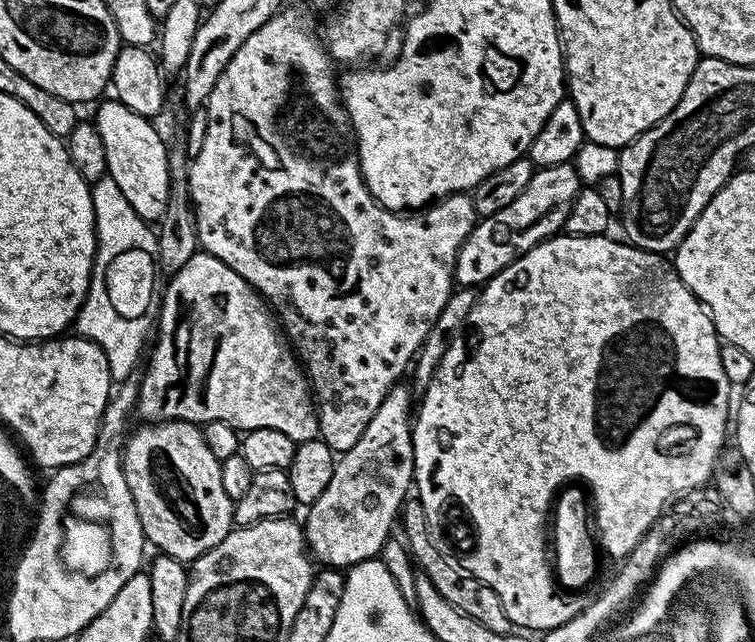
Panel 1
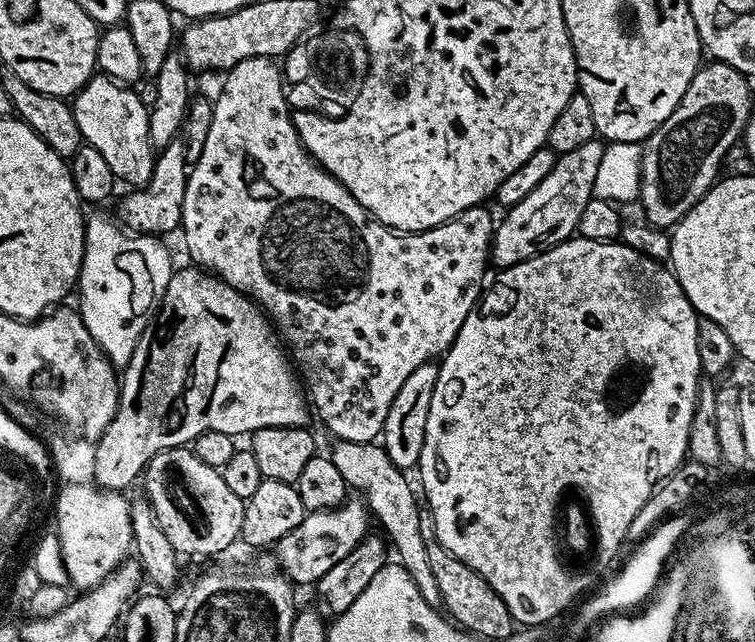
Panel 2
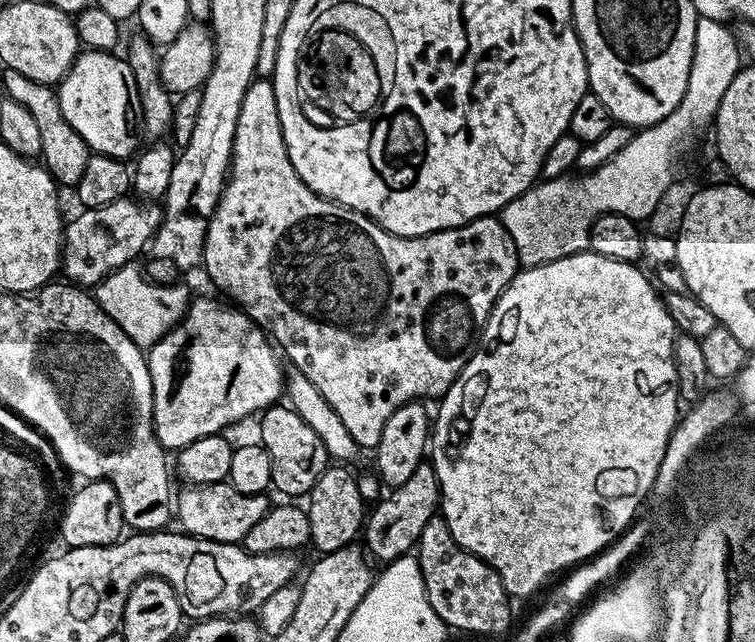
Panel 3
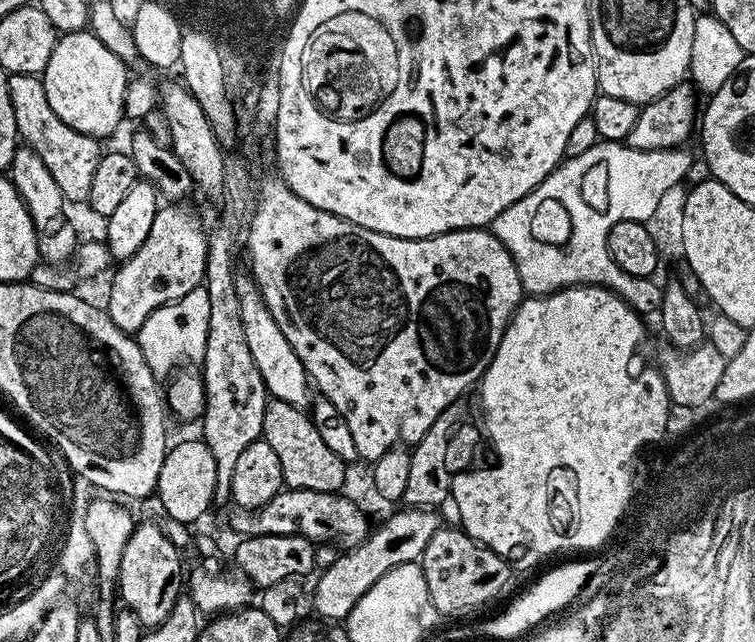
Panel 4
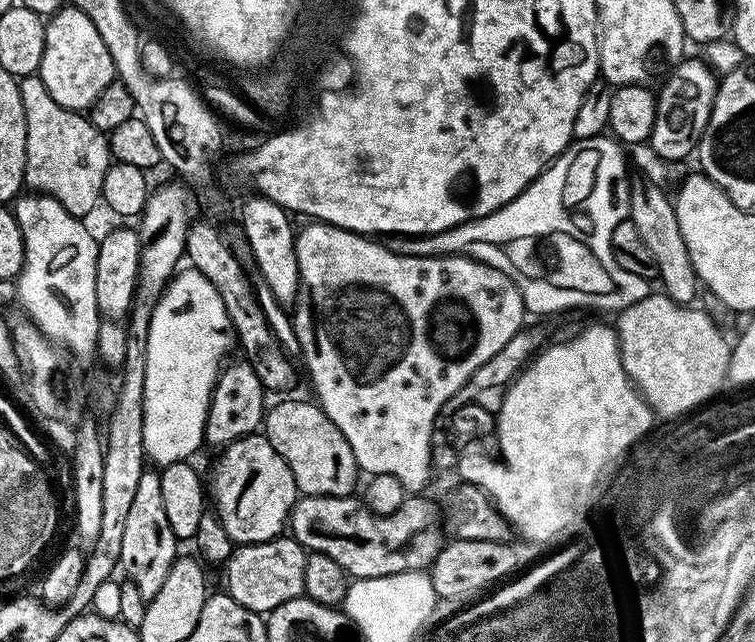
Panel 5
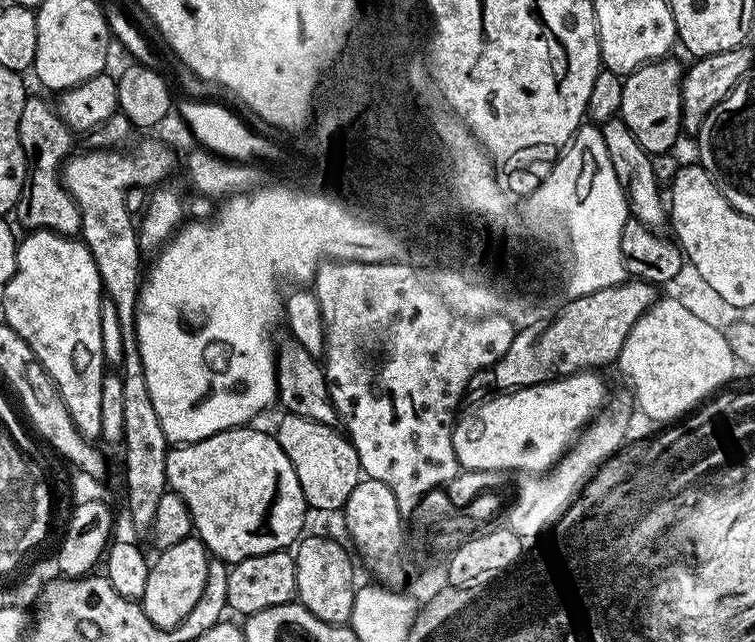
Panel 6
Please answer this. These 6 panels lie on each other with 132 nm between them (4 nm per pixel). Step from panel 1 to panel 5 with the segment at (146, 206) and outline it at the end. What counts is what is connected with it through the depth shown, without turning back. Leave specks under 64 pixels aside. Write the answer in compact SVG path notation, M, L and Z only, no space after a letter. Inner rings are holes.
M71 6L60 8L47 17L44 26L44 49L38 73L40 80L50 90L50 98L58 106L66 106L72 112L84 112L116 80L116 67L106 50L106 42L98 35L94 22Z

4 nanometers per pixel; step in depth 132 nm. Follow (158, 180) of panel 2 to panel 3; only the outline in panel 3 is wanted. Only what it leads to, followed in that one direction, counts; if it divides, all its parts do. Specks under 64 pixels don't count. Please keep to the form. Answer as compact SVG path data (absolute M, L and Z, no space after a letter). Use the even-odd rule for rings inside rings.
M123 196L96 208L85 209L64 228L61 244L61 269L71 283L92 288L108 275L128 263L133 263L156 235L157 226L163 220L163 207L155 201L137 200Z

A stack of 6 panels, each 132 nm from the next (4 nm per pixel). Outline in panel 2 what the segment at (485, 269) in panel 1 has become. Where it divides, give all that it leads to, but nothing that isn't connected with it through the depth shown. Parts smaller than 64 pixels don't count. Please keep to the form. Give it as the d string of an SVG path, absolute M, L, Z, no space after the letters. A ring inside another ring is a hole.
M593 138L590 142L582 142L582 146L578 146L578 150L559 153L554 162L554 170L550 170L550 174L546 174L546 178L542 178L542 182L538 182L538 186L534 186L534 190L530 190L530 194L526 194L526 198L522 198L522 202L507 209L501 220L499 217L494 228L490 253L491 263L497 269L503 270L518 262L526 262L530 258L542 254L547 248L561 244L563 240L569 239L576 232L578 218L582 218L582 209L586 207L586 202L594 199L592 194L594 178L598 174L598 166L602 166L602 154L605 147L603 139Z

